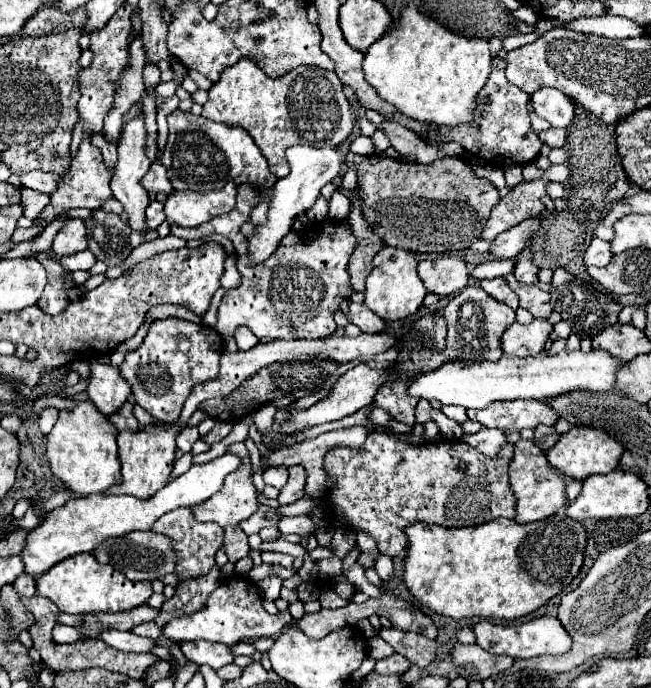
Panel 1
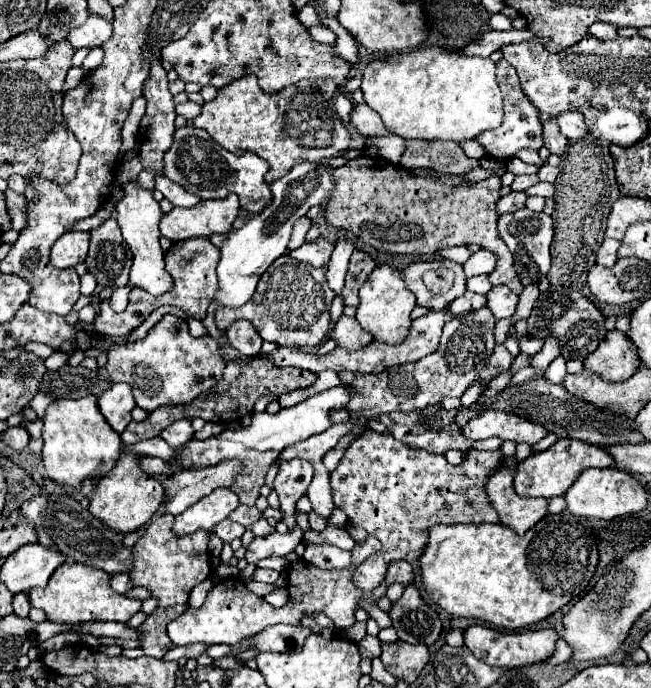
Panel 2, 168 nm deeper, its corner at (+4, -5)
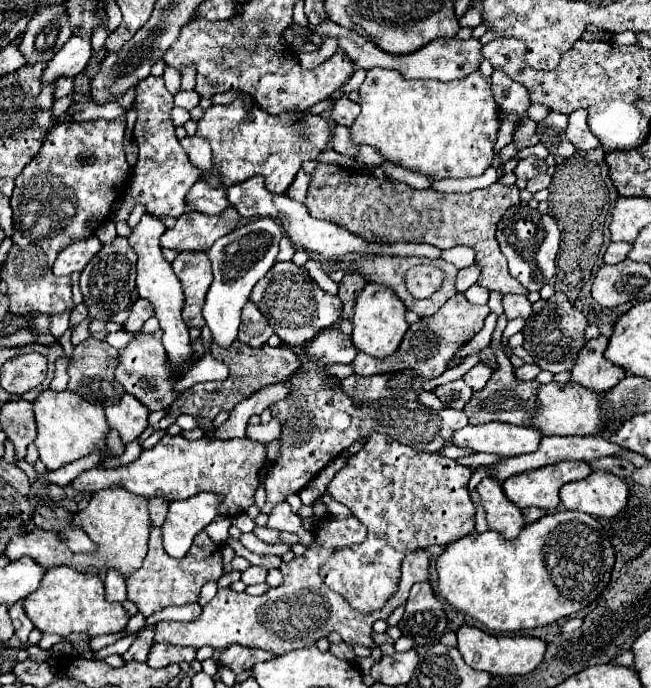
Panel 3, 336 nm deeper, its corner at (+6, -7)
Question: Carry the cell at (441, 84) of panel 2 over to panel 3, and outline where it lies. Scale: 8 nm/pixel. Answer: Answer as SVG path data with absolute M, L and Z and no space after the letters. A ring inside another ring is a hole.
M373 68L367 72L367 78L359 88L359 106L361 114L349 128L353 144L373 146L385 160L397 166L421 172L431 180L441 180L481 176L493 162L493 146L499 130L499 108L481 72L473 72L467 78L453 82L407 82L393 70Z

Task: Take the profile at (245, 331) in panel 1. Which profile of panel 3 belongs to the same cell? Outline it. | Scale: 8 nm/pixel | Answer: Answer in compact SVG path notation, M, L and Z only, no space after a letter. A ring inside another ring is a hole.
M249 300L245 308L241 310L241 328L239 328L239 342L259 348L267 342L267 338L273 334L271 324L265 320L265 316L257 310L257 306Z

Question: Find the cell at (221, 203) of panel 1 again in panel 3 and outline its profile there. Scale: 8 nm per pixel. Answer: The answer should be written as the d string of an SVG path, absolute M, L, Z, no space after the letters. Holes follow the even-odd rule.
M227 208L221 216L187 212L177 218L175 228L165 230L165 234L161 236L161 246L173 248L177 252L207 252L215 244L215 240L237 228L239 218L241 216L235 212L235 208Z

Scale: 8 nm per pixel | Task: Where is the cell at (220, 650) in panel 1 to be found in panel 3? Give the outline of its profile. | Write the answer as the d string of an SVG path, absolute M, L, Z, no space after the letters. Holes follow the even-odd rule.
M153 644L153 648L149 650L149 660L147 664L151 668L165 668L173 662L191 662L195 658L195 650L193 648L173 648L171 644Z

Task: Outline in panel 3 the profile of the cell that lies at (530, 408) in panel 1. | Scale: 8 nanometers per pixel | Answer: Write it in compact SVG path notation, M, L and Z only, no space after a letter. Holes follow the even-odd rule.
M489 422L481 426L465 426L453 434L453 444L471 448L473 452L489 452L501 458L535 452L541 434L533 428Z

